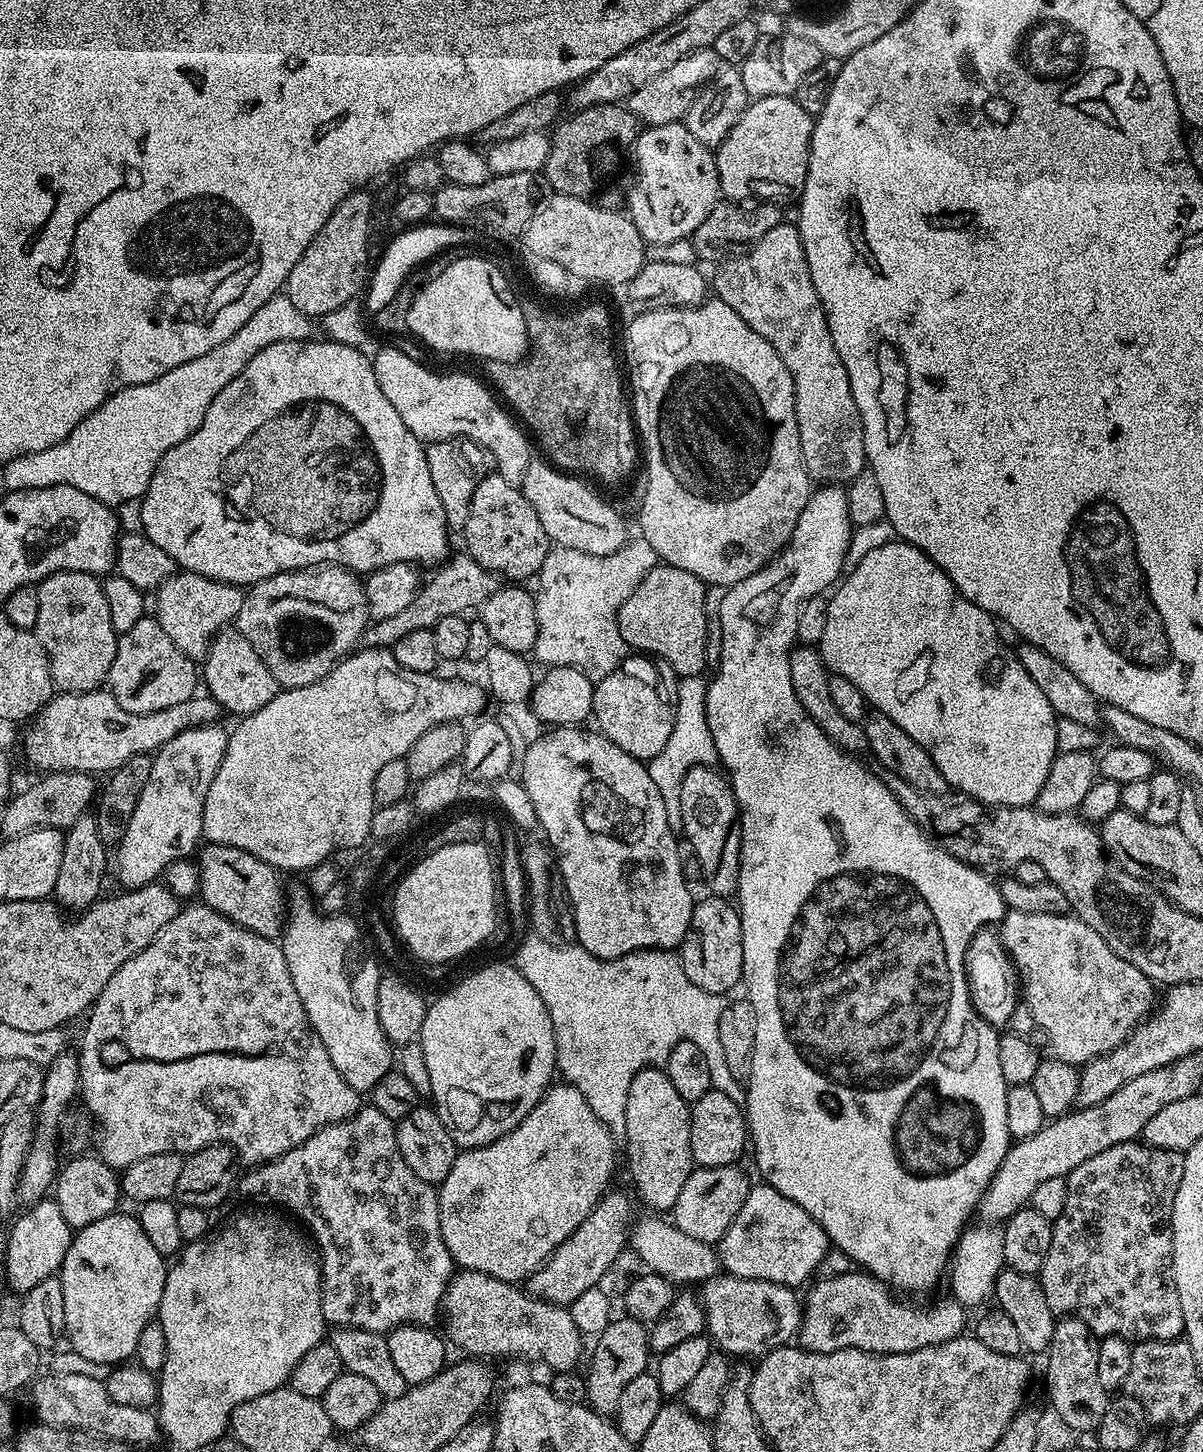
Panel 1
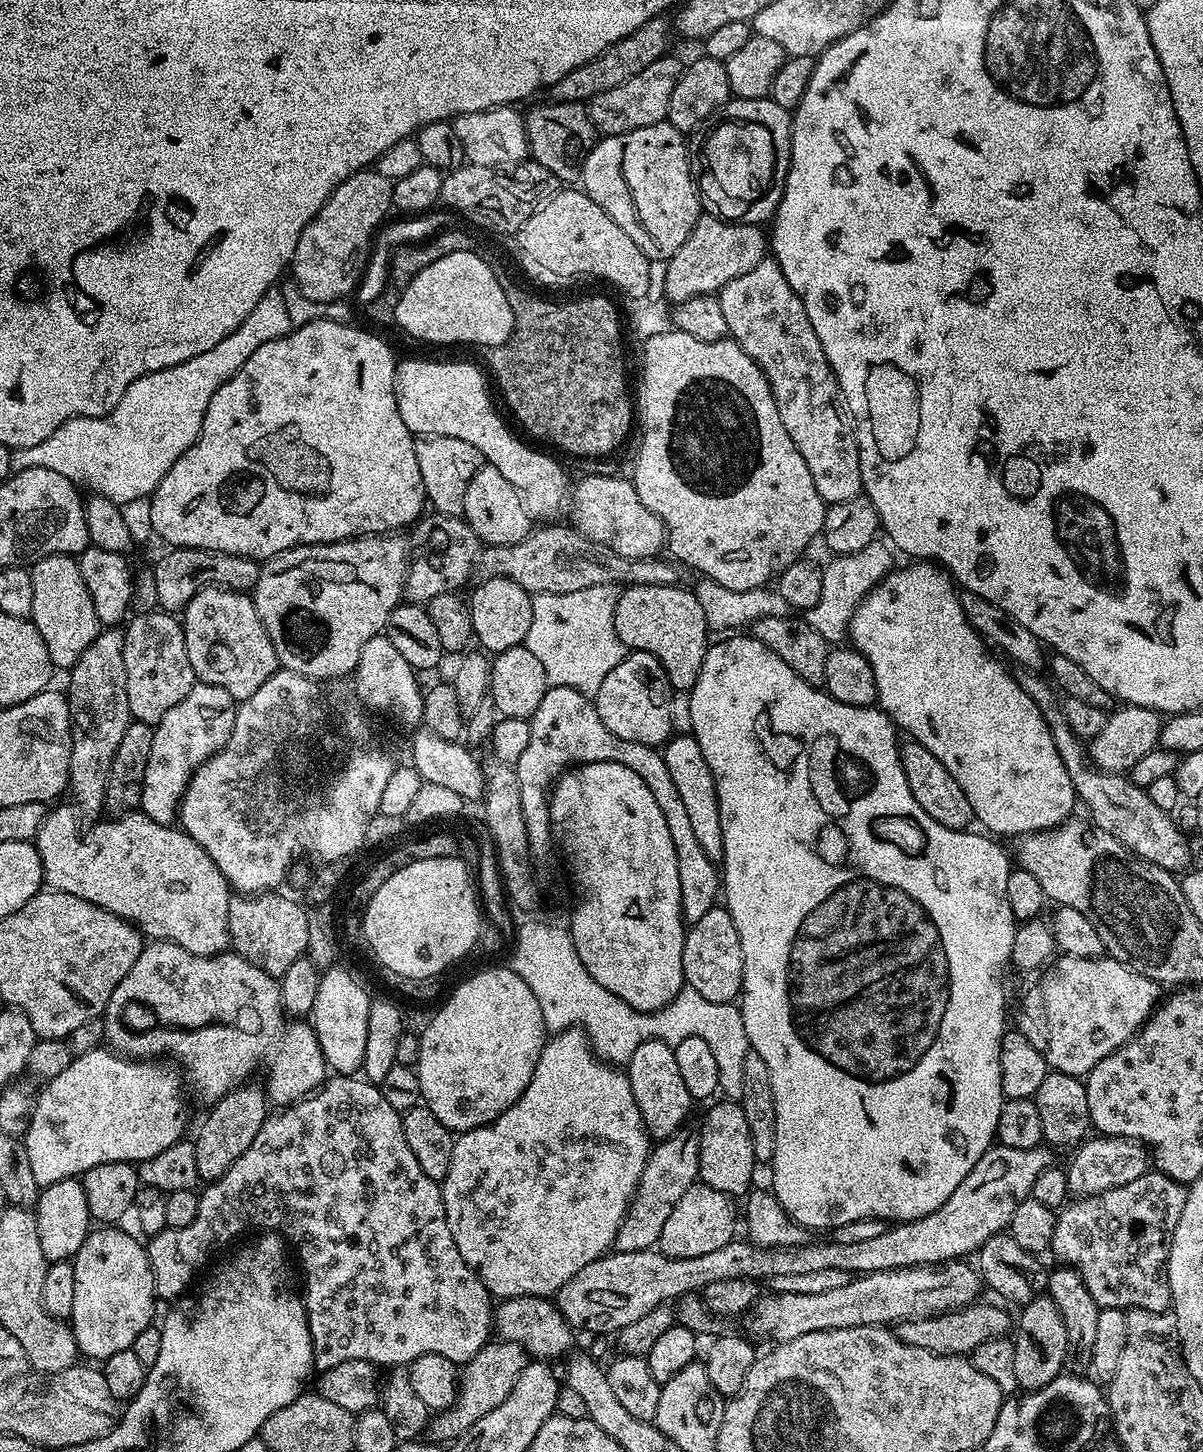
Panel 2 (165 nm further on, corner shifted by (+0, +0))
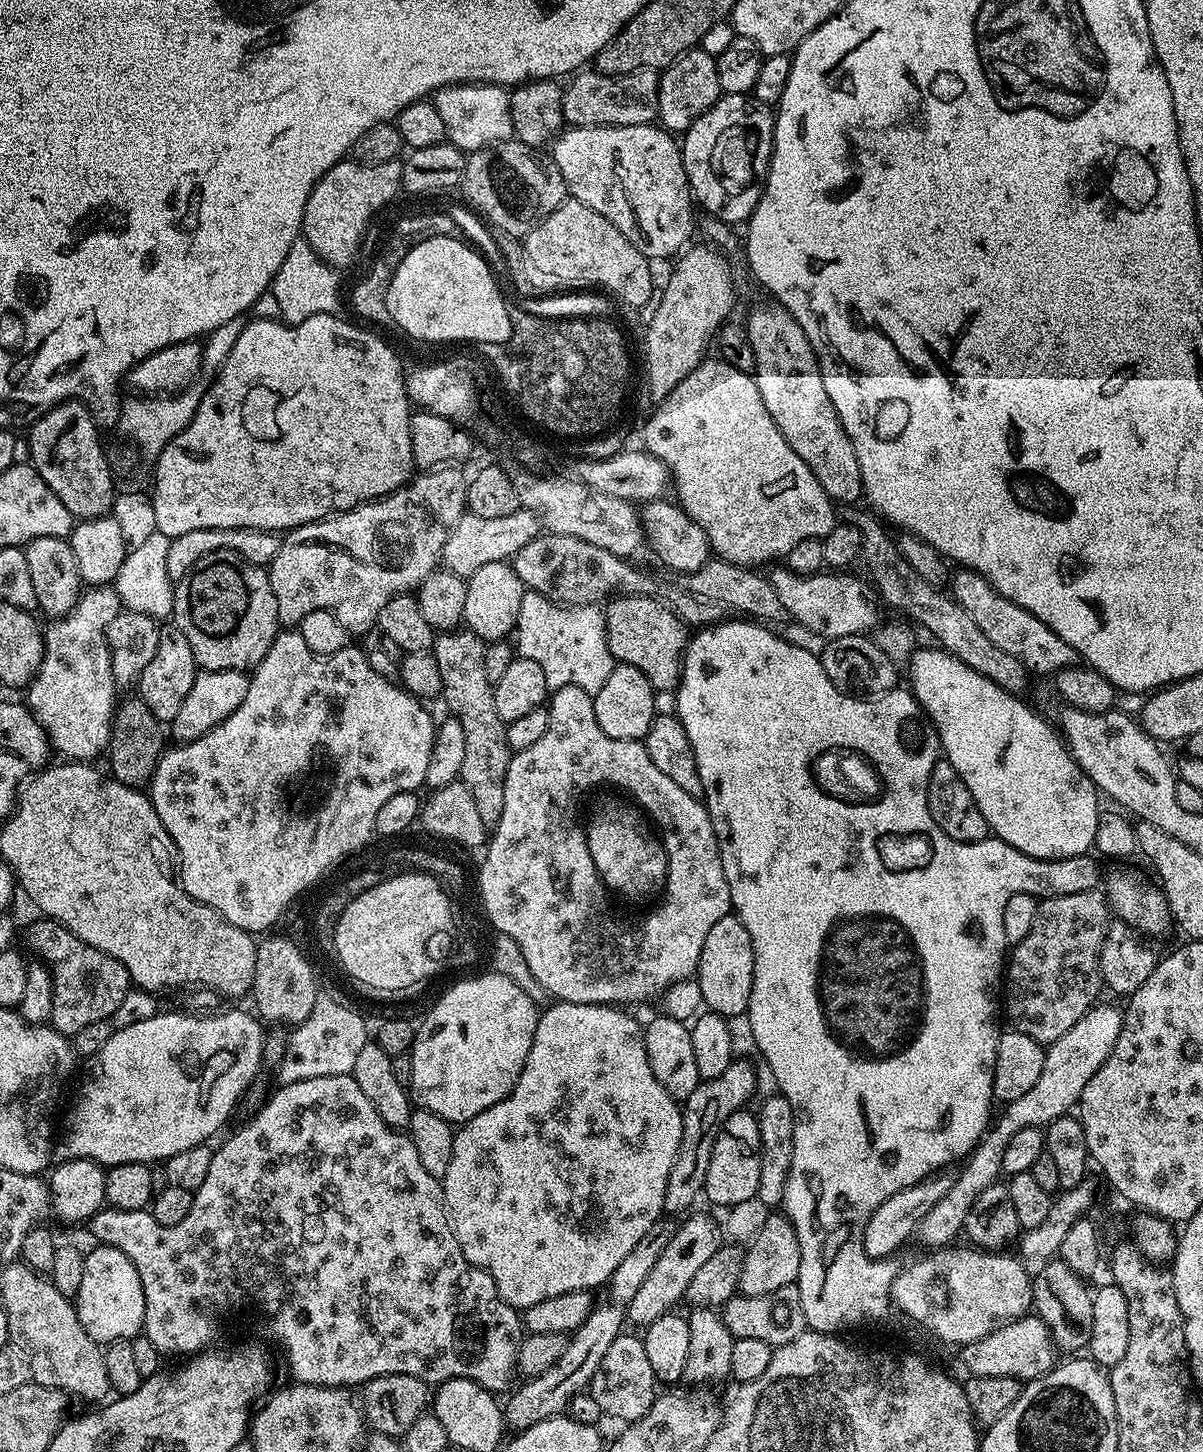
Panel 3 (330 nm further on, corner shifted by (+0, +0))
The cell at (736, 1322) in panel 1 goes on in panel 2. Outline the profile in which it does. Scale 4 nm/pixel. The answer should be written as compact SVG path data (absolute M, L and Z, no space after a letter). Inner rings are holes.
M945 1262L939 1266L918 1264L910 1268L866 1272L857 1275L847 1286L824 1294L761 1295L746 1313L747 1331L753 1337L765 1336L771 1342L783 1342L818 1330L875 1324L890 1326L902 1320L921 1320L977 1303L980 1288L982 1277L968 1262Z

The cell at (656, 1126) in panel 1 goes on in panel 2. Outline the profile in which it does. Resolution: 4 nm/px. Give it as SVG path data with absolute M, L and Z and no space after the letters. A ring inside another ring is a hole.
M647 1040L638 1046L638 1050L634 1050L626 1065L630 1090L634 1090L634 1102L638 1102L644 1128L656 1142L665 1140L685 1127L687 1120L684 1119L694 1107L690 1090L686 1090L686 1085L682 1082L678 1062L674 1062L675 1053L675 1047L664 1040Z

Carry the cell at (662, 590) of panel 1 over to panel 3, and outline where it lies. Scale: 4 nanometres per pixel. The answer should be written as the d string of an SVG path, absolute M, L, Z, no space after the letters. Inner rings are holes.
M616 596L607 601L603 613L607 642L613 661L629 664L642 670L642 674L646 674L646 678L656 691L675 692L680 687L680 669L684 658L684 649L687 648L690 639L689 629L684 621L678 618L676 611L668 607L663 599L654 596Z

